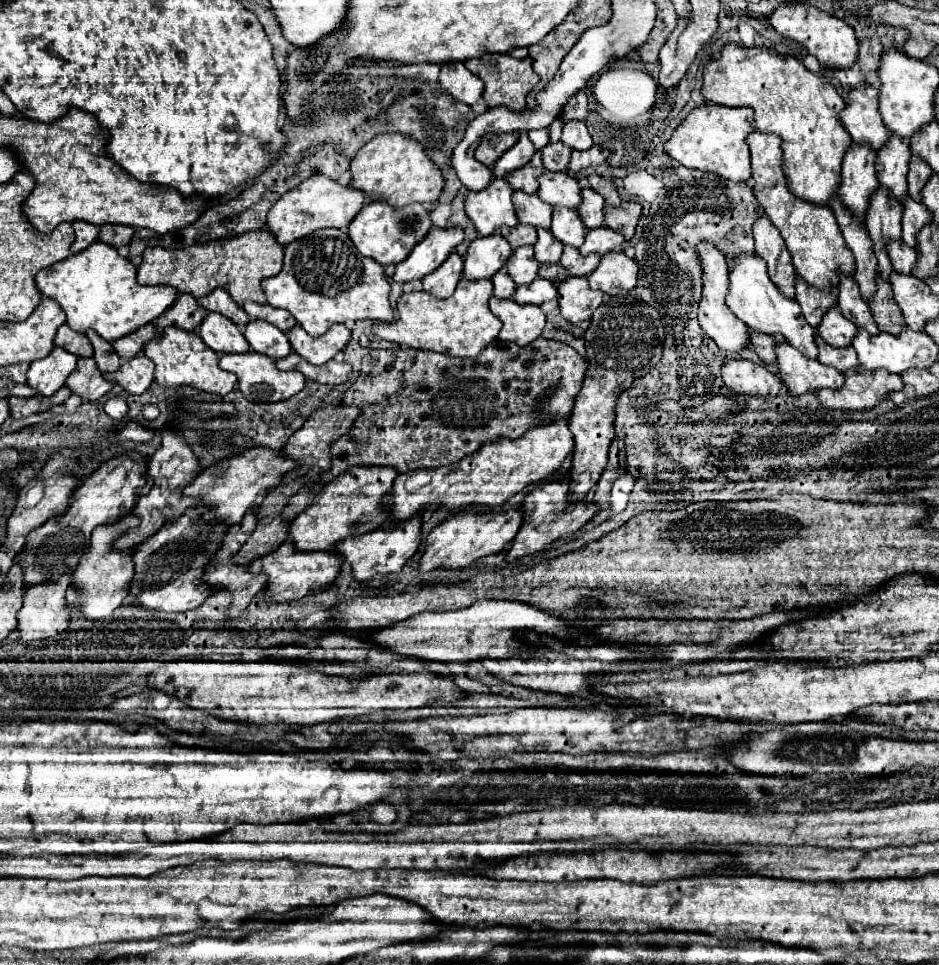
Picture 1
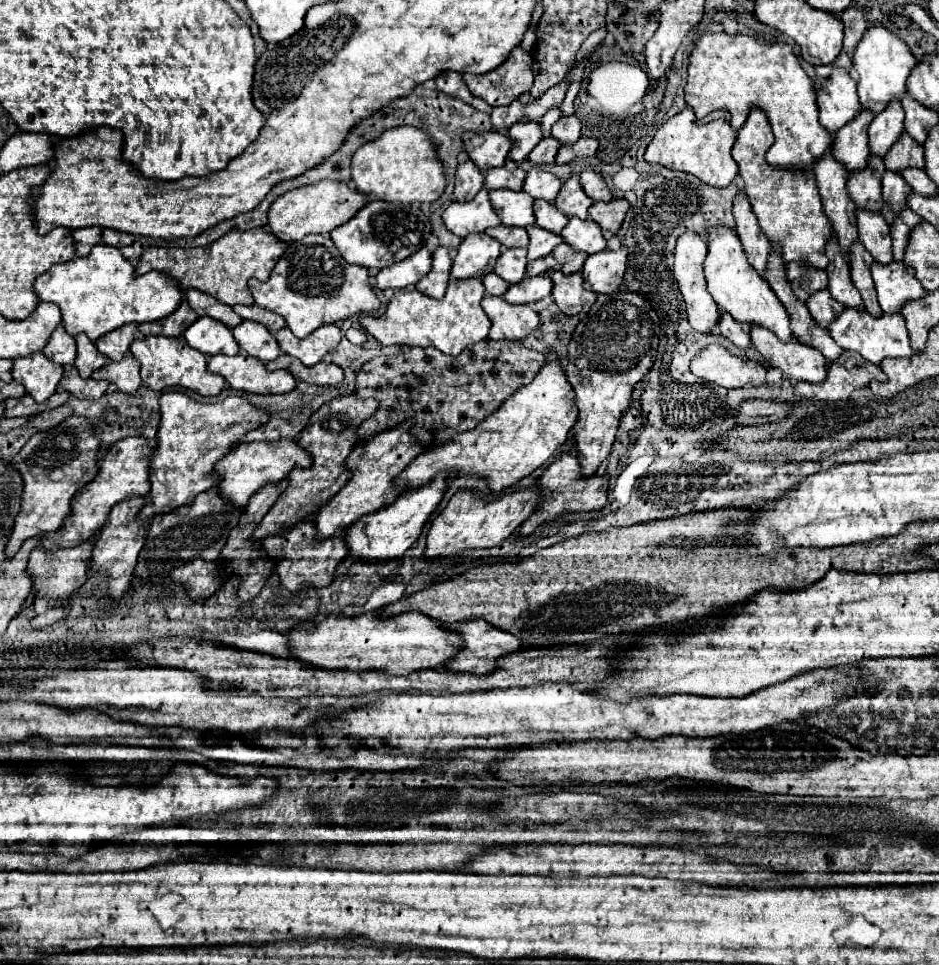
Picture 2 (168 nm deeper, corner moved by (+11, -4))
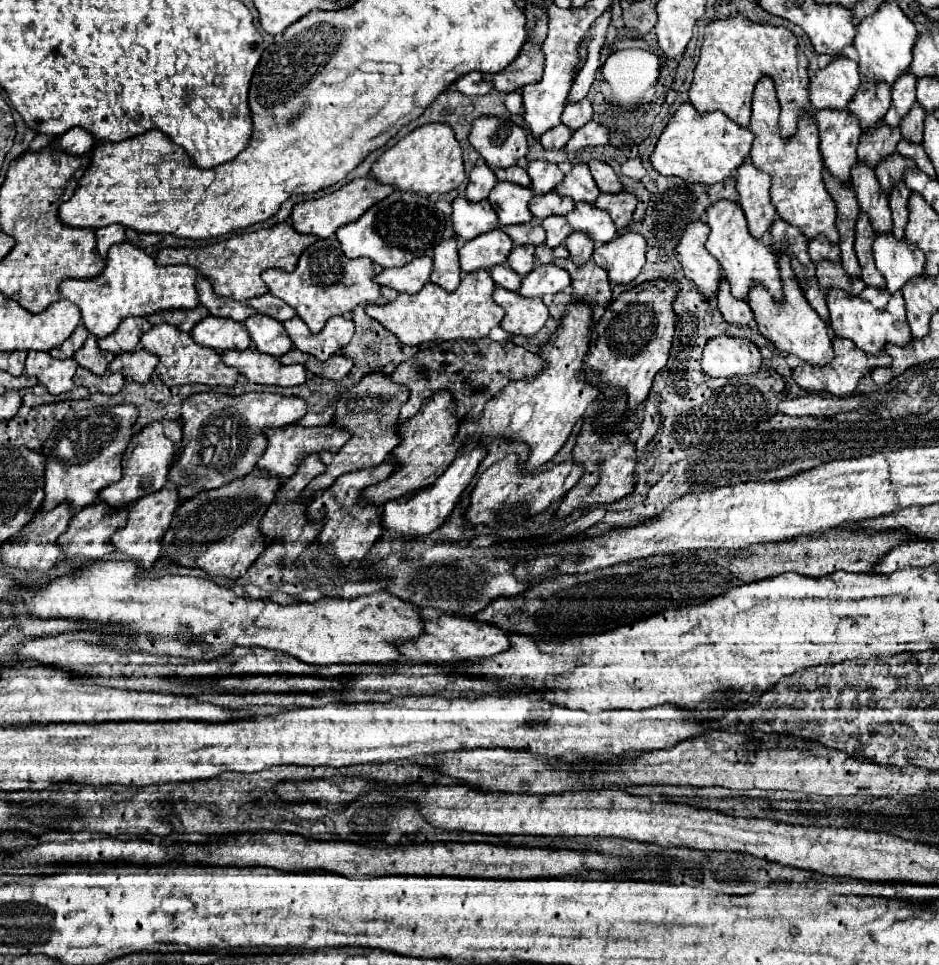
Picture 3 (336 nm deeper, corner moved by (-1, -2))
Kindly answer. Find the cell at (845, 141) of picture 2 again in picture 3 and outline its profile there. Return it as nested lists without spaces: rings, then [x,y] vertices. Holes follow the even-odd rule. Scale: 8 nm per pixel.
[[[861,83],[855,99],[851,101],[849,113],[859,119],[861,131],[869,133],[885,117],[891,105],[891,89],[883,83]]]

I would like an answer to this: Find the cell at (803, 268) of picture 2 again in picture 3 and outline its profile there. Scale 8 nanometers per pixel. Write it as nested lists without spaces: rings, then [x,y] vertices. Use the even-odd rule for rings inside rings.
[[[819,235],[817,239],[813,239],[809,243],[809,257],[813,263],[819,263],[823,259],[837,261],[839,259],[839,245],[829,245],[829,241],[823,235]]]

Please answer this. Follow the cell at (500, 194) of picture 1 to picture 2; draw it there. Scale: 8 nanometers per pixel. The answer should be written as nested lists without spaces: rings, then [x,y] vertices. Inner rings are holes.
[[[483,189],[467,203],[453,201],[443,213],[443,223],[453,235],[465,237],[469,233],[483,233],[487,227],[495,227],[501,221],[489,203],[487,189]]]

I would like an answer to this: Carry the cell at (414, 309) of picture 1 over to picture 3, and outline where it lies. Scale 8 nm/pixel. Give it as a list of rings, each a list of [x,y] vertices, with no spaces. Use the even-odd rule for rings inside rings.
[[[479,269],[479,271],[473,271],[473,273],[465,273],[461,277],[461,285],[453,293],[447,293],[439,285],[425,283],[425,287],[415,295],[399,293],[399,297],[395,301],[391,301],[391,303],[365,305],[365,313],[369,317],[373,317],[375,321],[379,321],[383,327],[387,327],[391,333],[395,333],[395,337],[399,337],[399,341],[403,341],[405,345],[419,345],[419,343],[437,341],[437,339],[443,339],[443,341],[457,341],[457,339],[471,341],[471,339],[487,337],[489,331],[495,325],[499,325],[501,319],[503,319],[503,309],[493,301],[493,289],[495,289],[495,283],[493,283],[489,271]]]

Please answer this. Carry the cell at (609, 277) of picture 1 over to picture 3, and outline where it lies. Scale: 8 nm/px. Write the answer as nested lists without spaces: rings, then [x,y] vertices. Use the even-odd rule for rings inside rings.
[[[623,233],[597,247],[593,261],[603,267],[615,285],[631,283],[645,265],[645,239],[639,233]]]

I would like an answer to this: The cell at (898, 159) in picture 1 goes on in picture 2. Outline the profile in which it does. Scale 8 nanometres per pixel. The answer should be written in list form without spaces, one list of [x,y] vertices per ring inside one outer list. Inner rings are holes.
[[[891,99],[887,109],[877,113],[875,119],[871,121],[871,127],[869,127],[871,153],[885,157],[889,147],[899,139],[903,131],[903,119],[905,119],[905,111],[899,99]]]

